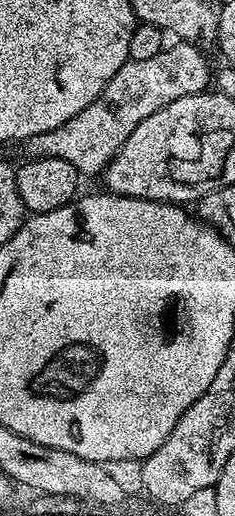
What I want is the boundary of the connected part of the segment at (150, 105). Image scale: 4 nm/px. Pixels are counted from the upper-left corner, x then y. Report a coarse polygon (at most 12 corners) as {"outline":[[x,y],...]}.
{"outline":[[190,43],[128,59],[31,157],[102,174],[141,119],[208,88]]}

